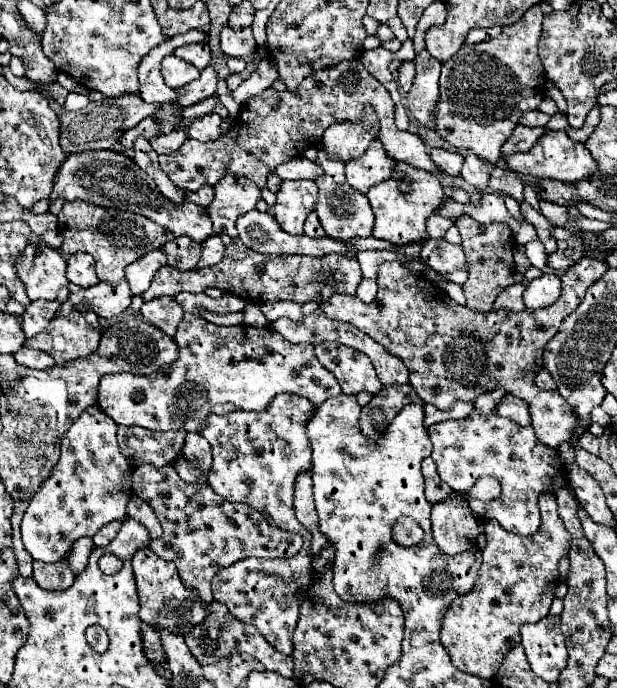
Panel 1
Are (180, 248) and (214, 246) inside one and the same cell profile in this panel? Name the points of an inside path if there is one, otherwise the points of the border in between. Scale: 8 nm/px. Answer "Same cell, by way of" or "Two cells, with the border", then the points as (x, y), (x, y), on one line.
Two cells, with the border (196, 269), (196, 266), (198, 265), (198, 262), (200, 261), (202, 255), (201, 243)

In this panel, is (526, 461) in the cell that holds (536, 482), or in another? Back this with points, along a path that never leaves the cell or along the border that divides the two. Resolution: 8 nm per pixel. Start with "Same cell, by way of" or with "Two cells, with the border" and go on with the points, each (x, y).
Same cell, by way of (534, 471)

